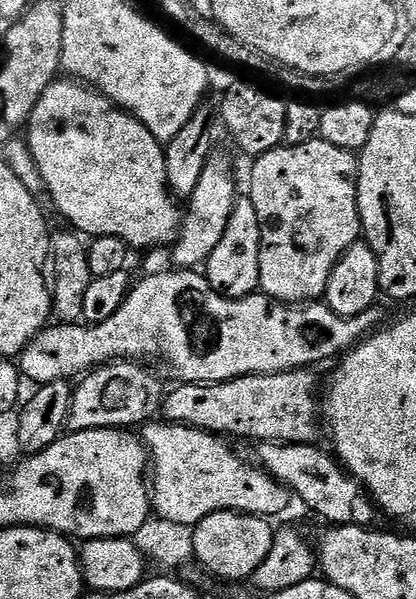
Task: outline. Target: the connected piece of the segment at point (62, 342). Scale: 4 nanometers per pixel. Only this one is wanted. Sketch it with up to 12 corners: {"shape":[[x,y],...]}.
{"shape":[[156,272],[114,318],[46,326],[39,386],[165,360],[190,384],[335,361],[386,324]]}

